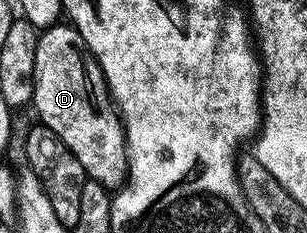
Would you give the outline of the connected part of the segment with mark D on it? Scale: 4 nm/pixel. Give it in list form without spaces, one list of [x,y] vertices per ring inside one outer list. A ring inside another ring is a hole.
[[[56,23],[39,33],[33,109],[39,112],[38,120],[65,143],[67,150],[77,159],[77,163],[81,163],[90,180],[101,183],[109,191],[118,190],[126,182],[127,134],[123,132],[123,119],[111,99],[111,92],[107,89],[107,81],[98,61],[89,51],[85,39],[81,39],[81,35],[70,23]]]

